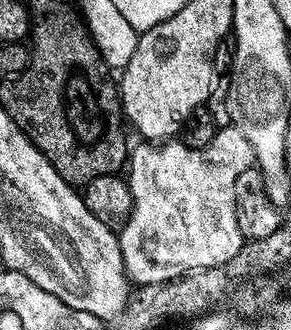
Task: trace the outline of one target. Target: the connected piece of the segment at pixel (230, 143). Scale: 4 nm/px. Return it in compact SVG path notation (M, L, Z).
M236 126L220 129L206 149L191 149L184 142L169 142L161 147L149 142L141 142L138 148L136 145L127 165L129 189L133 194L133 217L119 232L130 281L137 286L171 283L189 273L209 271L231 262L247 243L237 213L239 178L254 166L251 142L247 142Z

